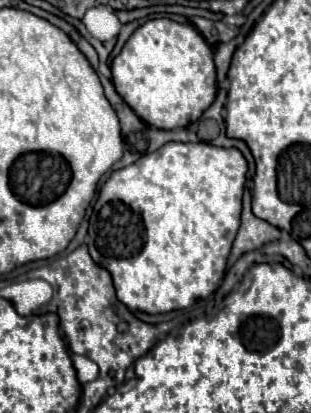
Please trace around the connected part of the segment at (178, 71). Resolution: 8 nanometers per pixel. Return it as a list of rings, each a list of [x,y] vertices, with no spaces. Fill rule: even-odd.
[[[156,18],[142,24],[112,60],[112,82],[122,100],[150,126],[172,130],[192,124],[214,102],[214,52],[192,24]]]

